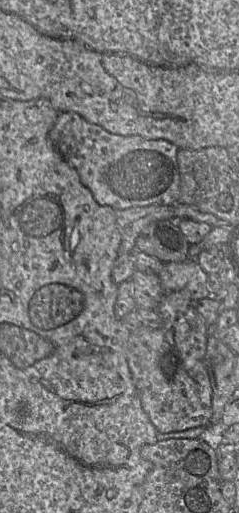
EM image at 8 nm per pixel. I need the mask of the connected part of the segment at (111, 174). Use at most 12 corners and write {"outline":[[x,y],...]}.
{"outline":[[72,111],[50,137],[102,206],[179,200],[179,147]]}

